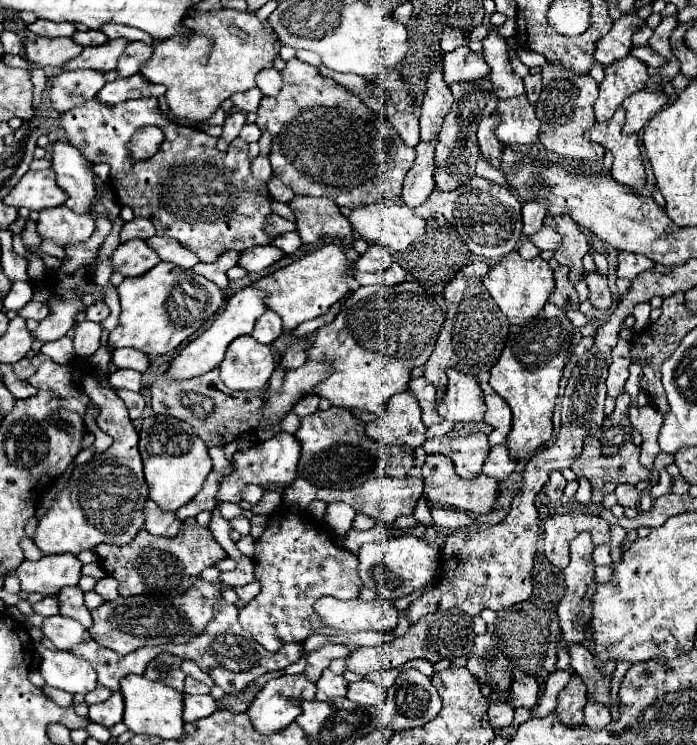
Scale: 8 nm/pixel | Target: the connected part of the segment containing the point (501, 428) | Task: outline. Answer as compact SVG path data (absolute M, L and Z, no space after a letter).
M485 395L485 403L487 403L485 423L489 423L493 427L493 433L489 435L489 445L495 447L495 445L507 441L513 415L511 415L509 405L499 395Z

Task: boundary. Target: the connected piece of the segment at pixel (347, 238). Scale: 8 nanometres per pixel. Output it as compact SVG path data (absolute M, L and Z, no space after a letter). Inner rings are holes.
M295 197L287 203L295 211L297 221L297 233L301 235L303 243L313 243L325 235L339 237L347 243L345 251L347 257L355 263L357 253L351 249L351 225L349 221L339 213L339 207L329 197ZM305 199L301 205L299 201Z

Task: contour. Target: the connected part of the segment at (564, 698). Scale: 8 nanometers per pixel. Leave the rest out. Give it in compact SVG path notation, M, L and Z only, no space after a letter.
M571 673L571 681L557 697L557 709L559 719L567 725L581 725L583 723L583 707L587 701L587 689L585 683L577 673Z

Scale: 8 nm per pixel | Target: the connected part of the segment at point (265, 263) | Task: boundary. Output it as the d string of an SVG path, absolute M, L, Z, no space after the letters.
M265 245L265 247L255 247L255 249L247 249L239 255L239 265L245 269L245 271L263 271L267 269L269 265L273 265L275 261L279 261L283 257L283 251L271 247L271 245Z

